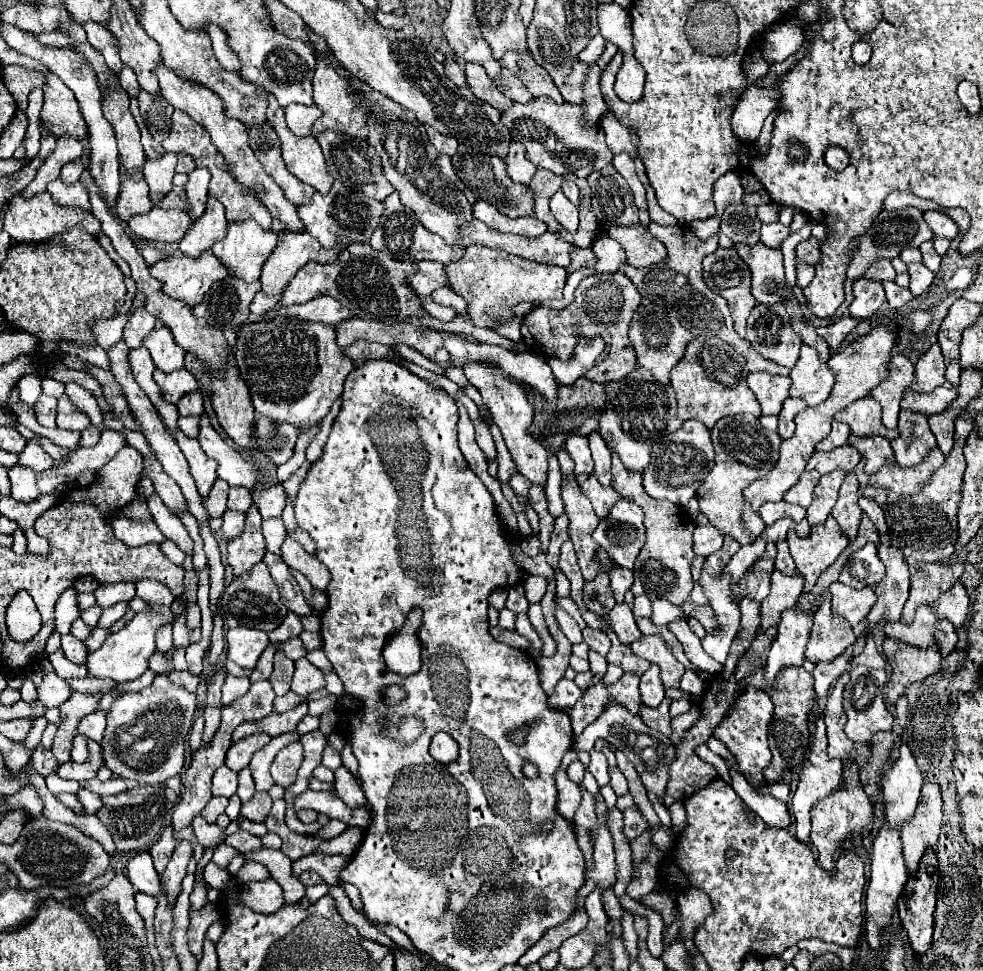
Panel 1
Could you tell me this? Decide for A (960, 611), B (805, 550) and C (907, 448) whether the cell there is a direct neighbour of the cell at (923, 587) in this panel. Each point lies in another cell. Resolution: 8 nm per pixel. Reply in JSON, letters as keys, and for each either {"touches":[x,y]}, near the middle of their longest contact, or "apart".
{"A":{"touches":[942,593]},"B":"apart","C":"apart"}

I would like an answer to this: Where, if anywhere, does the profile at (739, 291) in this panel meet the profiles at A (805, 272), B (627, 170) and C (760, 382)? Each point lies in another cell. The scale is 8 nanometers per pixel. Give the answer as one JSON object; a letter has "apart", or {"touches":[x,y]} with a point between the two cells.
{"A":"apart","B":"apart","C":"apart"}

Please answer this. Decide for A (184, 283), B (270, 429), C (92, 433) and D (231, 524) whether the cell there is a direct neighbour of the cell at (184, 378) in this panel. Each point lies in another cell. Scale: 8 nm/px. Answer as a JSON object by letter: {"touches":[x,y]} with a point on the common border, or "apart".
{"A":"apart","B":"apart","C":"apart","D":"apart"}

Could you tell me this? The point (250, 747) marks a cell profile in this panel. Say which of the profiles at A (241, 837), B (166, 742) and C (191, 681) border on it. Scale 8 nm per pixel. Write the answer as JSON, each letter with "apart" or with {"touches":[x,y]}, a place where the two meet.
{"A":"apart","B":"apart","C":"apart"}

